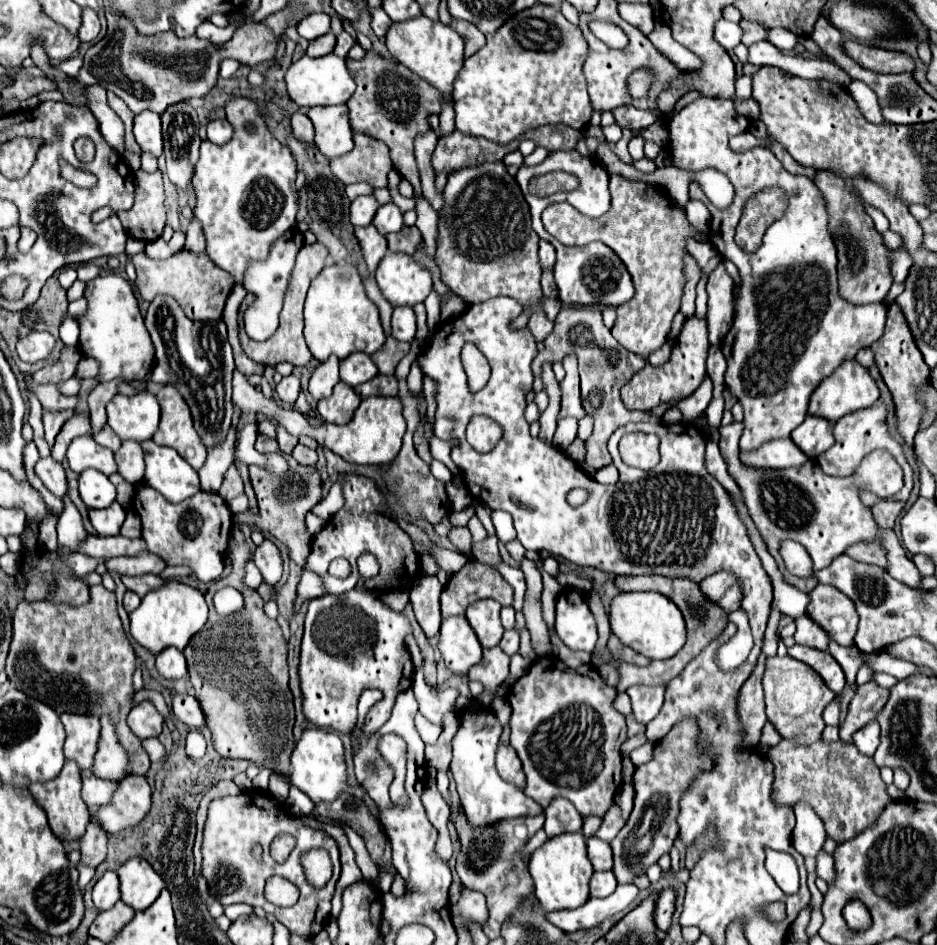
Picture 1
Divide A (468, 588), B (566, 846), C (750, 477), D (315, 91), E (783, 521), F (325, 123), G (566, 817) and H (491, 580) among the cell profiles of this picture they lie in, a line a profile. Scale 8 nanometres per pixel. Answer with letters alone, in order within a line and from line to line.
A H
B
C E
D
F
G

